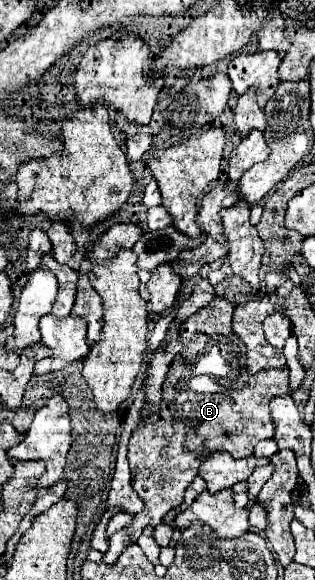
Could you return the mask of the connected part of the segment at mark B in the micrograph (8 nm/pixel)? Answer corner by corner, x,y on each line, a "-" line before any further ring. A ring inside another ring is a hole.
214,296
208,306
200,308
180,326
180,340
184,348
170,364
170,372
162,386
162,400
160,400
158,412
152,414
148,422
136,430
136,434
132,434
130,444
128,444
132,488
144,502
144,510
134,514
130,526
110,536
110,548
104,554
106,564
114,564
118,556
126,550
126,546
138,540
138,536
142,534
146,526
158,526
162,518
168,514
168,510
182,502
184,490
188,488
192,478
198,474
200,464
210,454
214,454
216,450
226,450
234,458
248,458
254,454
254,446
260,440
274,436
274,424
272,424
268,404
274,396
290,394
290,378
288,378
290,370
268,368
268,370
260,370
258,374
248,374
248,370
244,370
244,364
242,364
244,342
240,342
240,338
232,334
232,314
234,314
234,304
224,298
-
208,358
228,358
228,364
226,364
228,368
224,370
222,376
208,374

